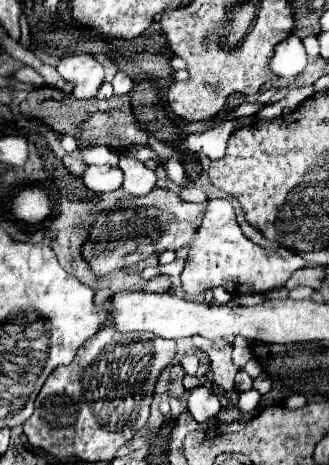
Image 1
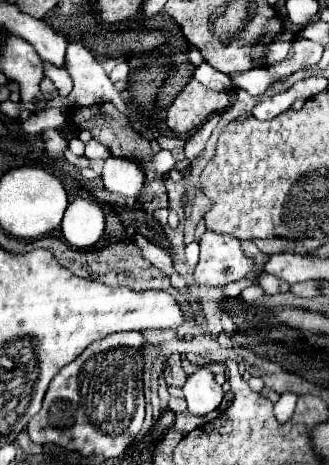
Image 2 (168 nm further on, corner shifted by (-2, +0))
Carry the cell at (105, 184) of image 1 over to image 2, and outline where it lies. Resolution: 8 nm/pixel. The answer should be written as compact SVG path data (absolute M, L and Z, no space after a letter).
M109 157L103 165L103 187L111 193L121 193L125 197L135 197L141 191L145 175L141 173L139 165L131 159Z

